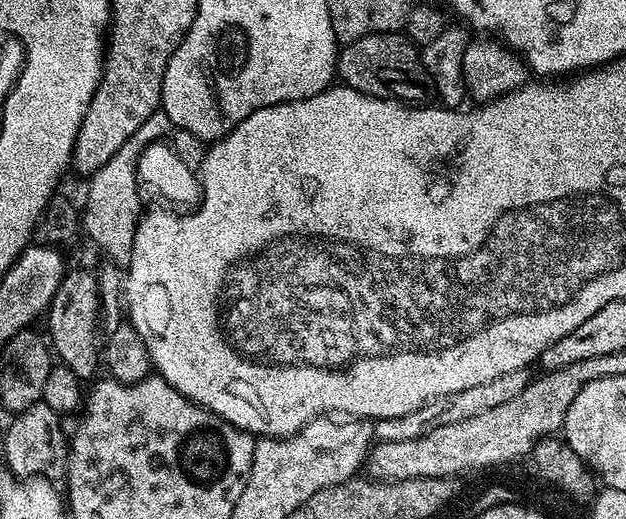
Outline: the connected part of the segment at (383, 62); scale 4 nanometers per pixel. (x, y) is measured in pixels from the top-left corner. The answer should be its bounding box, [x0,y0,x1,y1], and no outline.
[337,32,433,102]

